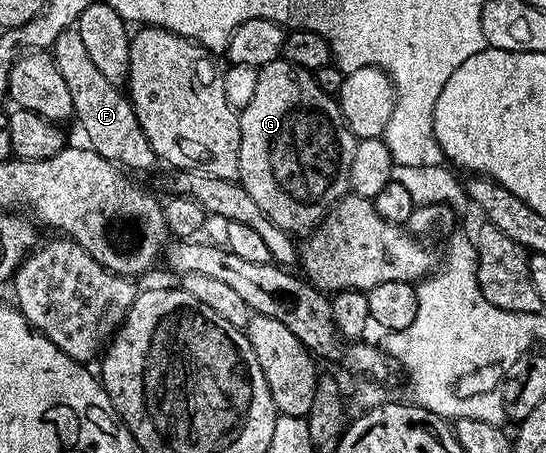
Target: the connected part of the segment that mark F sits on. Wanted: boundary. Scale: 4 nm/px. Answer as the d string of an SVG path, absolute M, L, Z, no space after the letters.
M79 30L62 31L55 38L55 44L50 47L49 54L56 63L57 72L61 73L62 80L68 85L75 110L74 118L79 119L80 129L87 134L86 142L90 150L96 151L110 163L132 172L147 171L157 163L156 153L149 145L135 111L131 108L130 98L116 84L105 81L105 76L98 71L97 65L93 65L81 41Z

